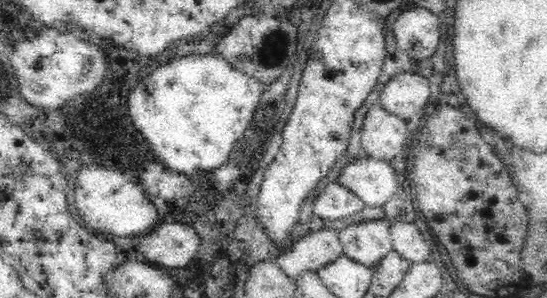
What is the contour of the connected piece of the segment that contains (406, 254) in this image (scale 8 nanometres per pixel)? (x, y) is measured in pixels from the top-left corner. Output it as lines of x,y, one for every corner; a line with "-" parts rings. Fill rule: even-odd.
392,222
390,226
393,249
408,262
420,262
430,259
428,244
424,242
418,228
410,222

